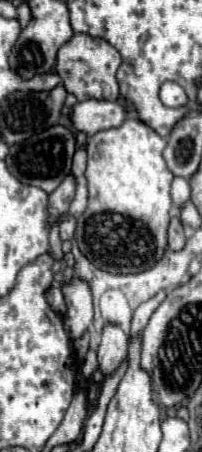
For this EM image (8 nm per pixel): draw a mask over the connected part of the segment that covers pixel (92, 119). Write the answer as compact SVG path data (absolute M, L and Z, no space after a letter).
M85 100L77 102L73 114L69 116L75 130L93 136L101 130L117 128L127 120L127 106L123 102L111 100Z

